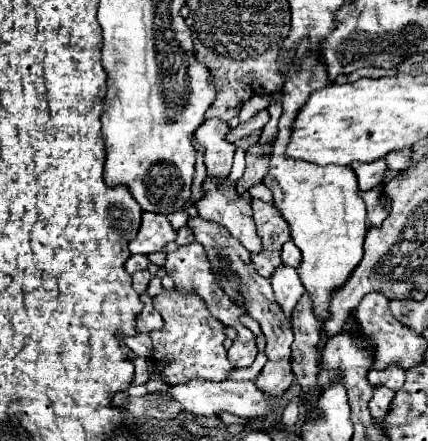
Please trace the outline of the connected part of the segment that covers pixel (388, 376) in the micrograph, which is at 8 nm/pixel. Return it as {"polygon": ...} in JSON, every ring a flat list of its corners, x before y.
{"polygon":[[387,366,385,370,371,368,367,378,369,378,371,386,383,384,383,386,391,388,393,392,397,392,403,386,403,382,405,382,405,370,401,370,401,366]]}

